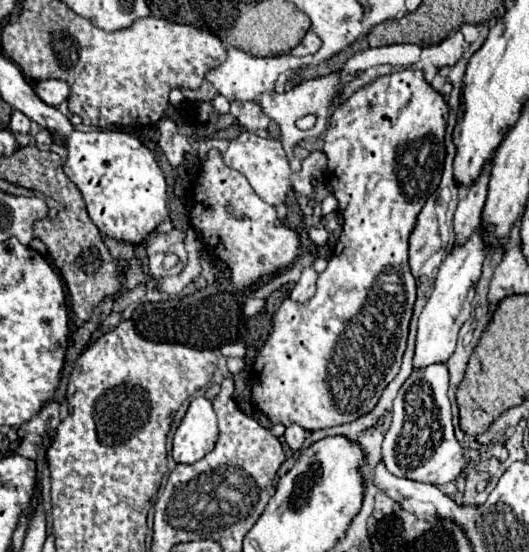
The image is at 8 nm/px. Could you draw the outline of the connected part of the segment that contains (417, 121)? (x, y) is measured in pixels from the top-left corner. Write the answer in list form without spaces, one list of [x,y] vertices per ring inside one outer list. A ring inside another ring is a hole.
[[[400,70],[400,72],[394,72],[394,74],[380,76],[374,82],[356,90],[348,100],[344,100],[334,110],[332,122],[330,122],[330,126],[326,130],[326,136],[324,136],[324,148],[322,150],[328,156],[330,186],[332,186],[334,196],[338,198],[340,212],[344,216],[344,224],[342,224],[342,234],[336,242],[334,254],[328,260],[326,270],[318,276],[318,288],[316,288],[314,298],[308,304],[294,304],[290,298],[286,298],[274,314],[274,326],[272,326],[272,332],[270,332],[264,348],[256,356],[254,372],[252,372],[252,380],[250,380],[252,404],[256,404],[268,416],[268,420],[272,424],[284,424],[284,426],[298,424],[306,432],[314,432],[314,430],[326,430],[326,428],[332,428],[332,426],[354,422],[360,416],[366,416],[378,404],[382,392],[386,390],[386,386],[398,374],[398,370],[402,366],[402,356],[404,356],[404,350],[406,350],[408,324],[410,324],[414,302],[416,302],[416,280],[410,274],[410,266],[408,266],[408,238],[410,238],[410,234],[416,226],[416,218],[418,218],[420,210],[424,208],[428,196],[436,192],[436,188],[440,184],[440,178],[442,178],[442,164],[444,164],[444,156],[446,156],[444,132],[446,132],[448,110],[450,110],[448,102],[444,100],[444,96],[440,92],[436,92],[426,82],[422,70]]]

